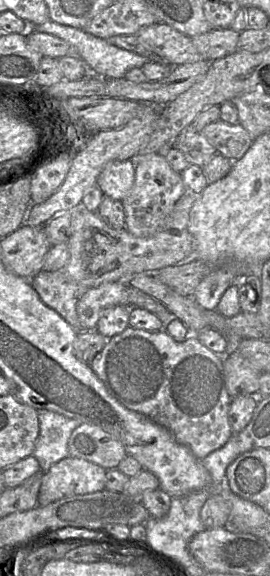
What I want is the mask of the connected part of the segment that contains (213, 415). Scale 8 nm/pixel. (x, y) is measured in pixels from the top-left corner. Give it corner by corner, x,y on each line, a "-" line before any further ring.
128,326
108,340
90,366
120,404
169,430
174,439
187,446
199,460
224,446
234,434
228,419
233,398
226,388
223,360
206,348
194,334
178,342
163,329
150,332

